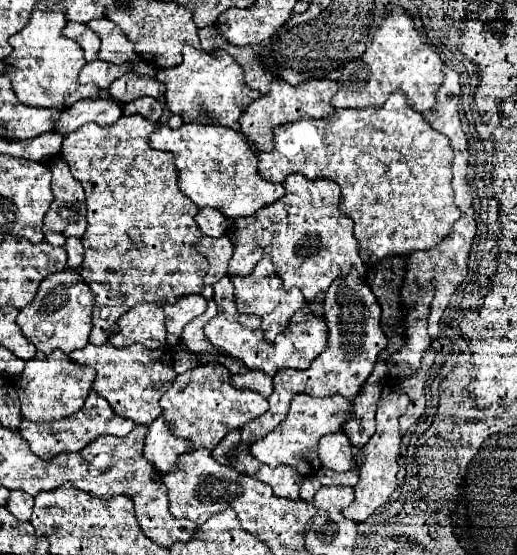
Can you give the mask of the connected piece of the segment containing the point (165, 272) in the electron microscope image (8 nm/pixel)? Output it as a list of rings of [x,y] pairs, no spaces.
[[[141,115],[121,117],[111,127],[99,127],[97,123],[85,123],[77,131],[63,137],[61,155],[67,161],[71,175],[83,185],[87,195],[87,231],[83,235],[85,259],[81,265],[81,277],[95,293],[93,307],[93,331],[89,343],[103,345],[109,335],[117,331],[117,319],[141,301],[153,301],[159,305],[173,303],[185,295],[201,295],[203,277],[207,275],[207,259],[195,251],[195,243],[203,233],[195,223],[197,207],[177,187],[177,169],[171,153],[149,147],[149,135],[161,123],[143,119]]]

